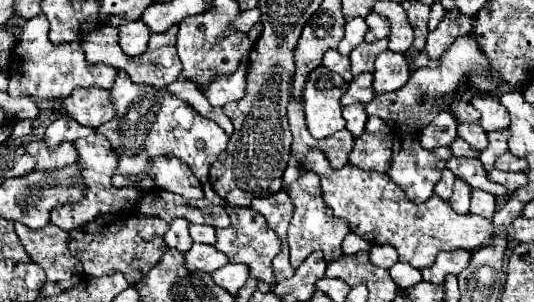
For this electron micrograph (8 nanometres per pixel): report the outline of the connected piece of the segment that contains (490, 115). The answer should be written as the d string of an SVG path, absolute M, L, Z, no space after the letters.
M476 96L476 98L472 98L472 106L482 114L480 126L484 128L484 132L504 130L510 126L508 110L500 104L500 100L496 96Z

